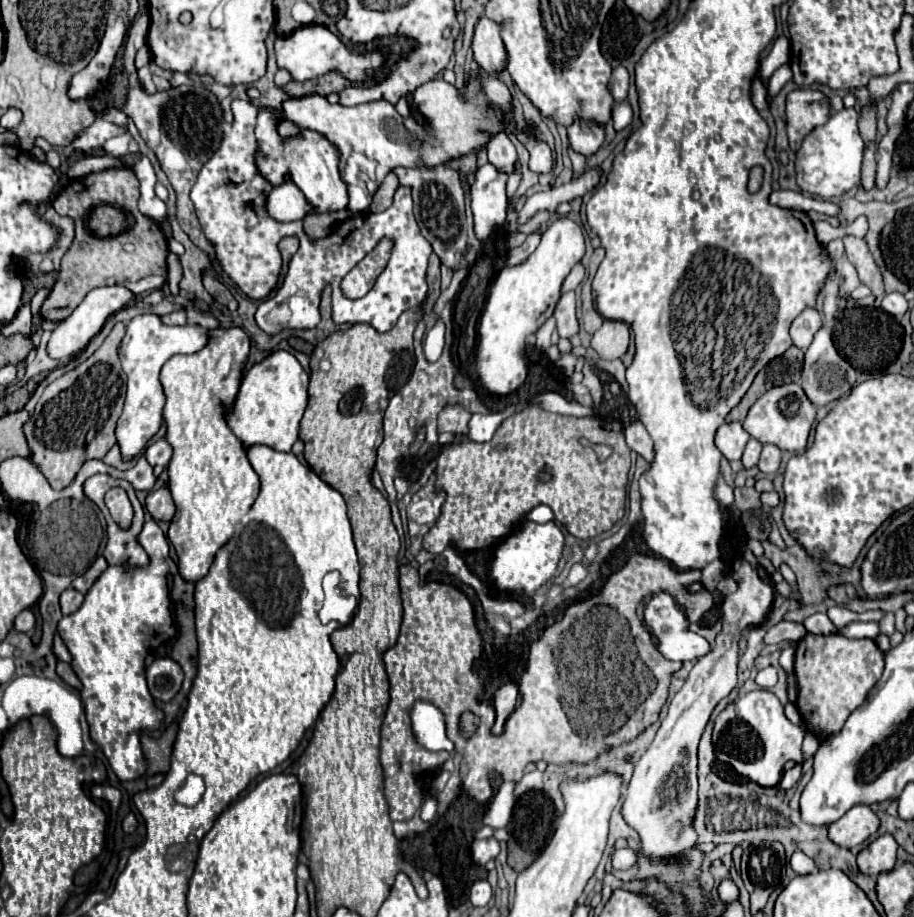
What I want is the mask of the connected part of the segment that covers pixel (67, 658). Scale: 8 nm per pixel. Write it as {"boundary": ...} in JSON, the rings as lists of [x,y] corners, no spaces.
{"boundary":[[[56,632],[53,640],[53,652],[58,660],[61,660],[63,662],[70,663],[71,662],[71,654],[69,653],[68,649],[66,648],[65,644],[62,642],[62,639],[60,639],[59,634]]]}

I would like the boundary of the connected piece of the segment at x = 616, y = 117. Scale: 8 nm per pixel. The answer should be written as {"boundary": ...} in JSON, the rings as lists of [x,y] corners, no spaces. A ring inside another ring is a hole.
{"boundary":[[[628,102],[614,104],[614,108],[612,108],[612,120],[614,120],[614,130],[616,132],[620,132],[622,128],[626,128],[632,122],[632,110],[630,110]]]}

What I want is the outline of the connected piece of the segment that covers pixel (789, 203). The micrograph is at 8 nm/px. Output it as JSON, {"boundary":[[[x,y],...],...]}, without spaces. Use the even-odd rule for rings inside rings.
{"boundary":[[[792,190],[773,191],[769,196],[769,202],[773,205],[780,206],[780,208],[790,208],[790,210],[816,210],[828,216],[838,216],[840,214],[840,206],[834,202],[816,202],[814,198],[802,196],[802,193]],[[830,206],[830,208],[828,208]]]}

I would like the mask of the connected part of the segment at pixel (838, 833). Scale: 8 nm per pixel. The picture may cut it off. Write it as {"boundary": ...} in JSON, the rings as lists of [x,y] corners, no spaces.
{"boundary":[[[866,804],[852,806],[838,822],[832,822],[828,826],[830,840],[842,848],[852,848],[868,840],[872,834],[876,834],[880,826],[878,816],[872,812]]]}

